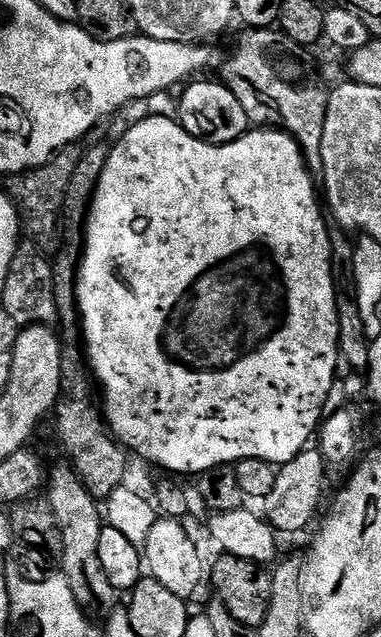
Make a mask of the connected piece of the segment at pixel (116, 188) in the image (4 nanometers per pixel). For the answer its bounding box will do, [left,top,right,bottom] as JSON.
[75,117,341,475]

